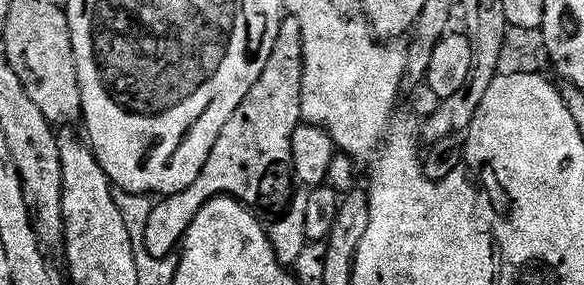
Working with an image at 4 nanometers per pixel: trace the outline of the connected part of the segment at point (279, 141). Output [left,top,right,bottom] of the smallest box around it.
[141,17,302,259]

